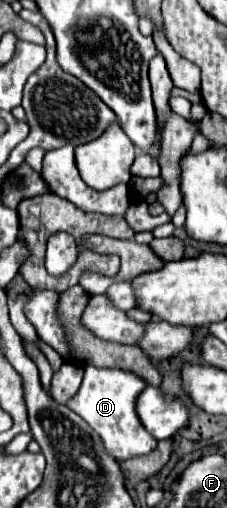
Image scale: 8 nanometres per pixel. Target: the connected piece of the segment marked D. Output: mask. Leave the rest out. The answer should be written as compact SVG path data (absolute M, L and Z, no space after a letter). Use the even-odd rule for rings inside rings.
M85 367L85 377L79 391L69 399L67 407L81 415L103 439L105 449L117 461L147 455L155 450L158 441L149 435L135 415L135 399L145 389L145 381L131 371L123 369L97 369Z

